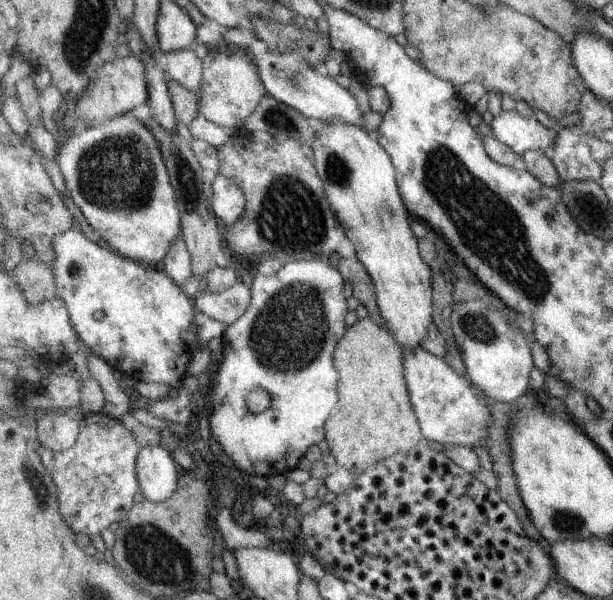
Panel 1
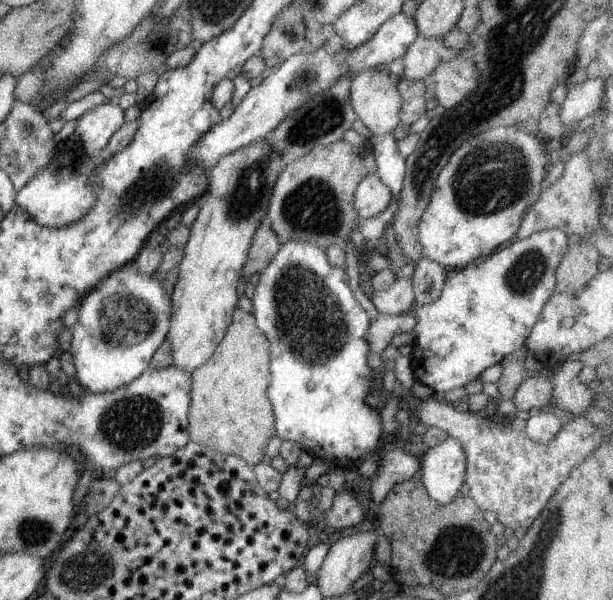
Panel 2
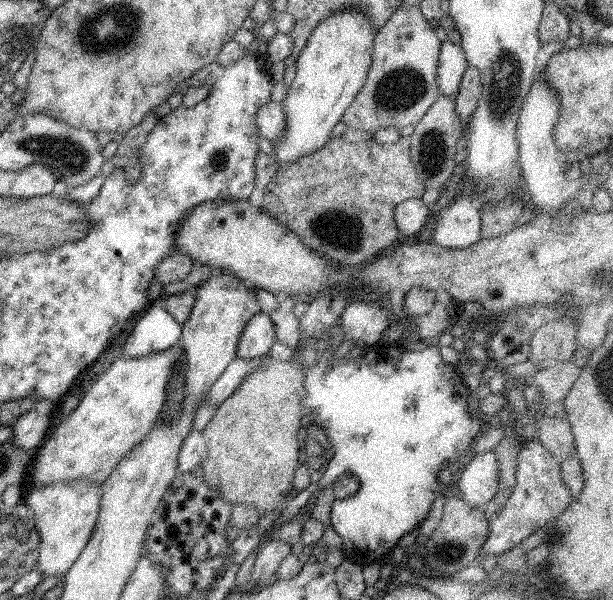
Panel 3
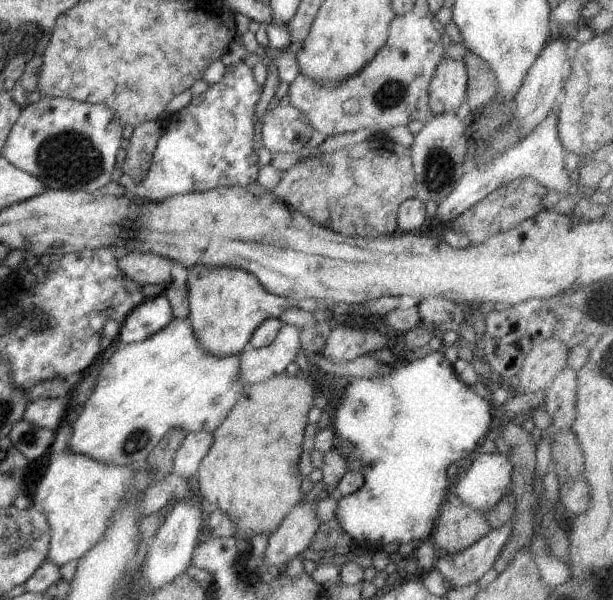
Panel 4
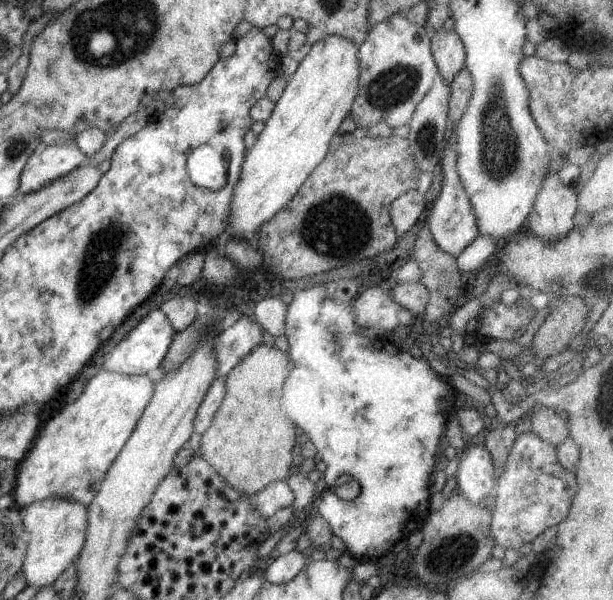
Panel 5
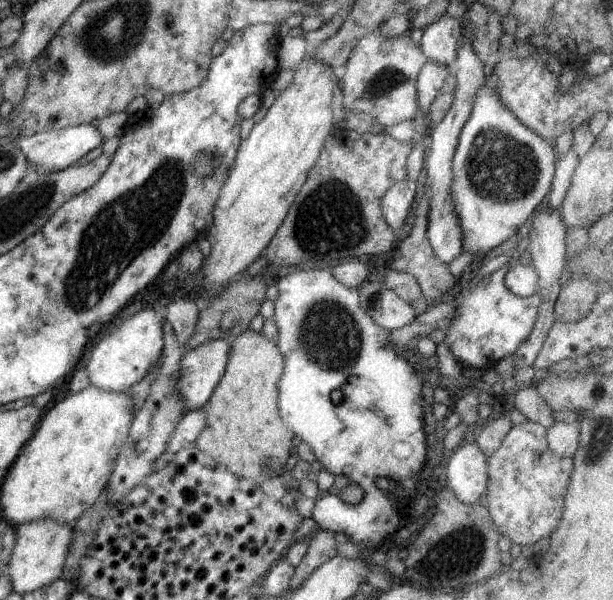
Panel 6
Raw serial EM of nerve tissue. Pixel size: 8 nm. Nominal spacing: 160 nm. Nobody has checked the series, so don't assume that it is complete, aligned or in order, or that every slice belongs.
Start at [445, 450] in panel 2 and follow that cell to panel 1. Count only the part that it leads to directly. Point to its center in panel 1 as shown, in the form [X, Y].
[155, 471]

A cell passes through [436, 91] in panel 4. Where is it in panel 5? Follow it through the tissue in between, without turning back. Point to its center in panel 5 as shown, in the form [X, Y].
[449, 51]

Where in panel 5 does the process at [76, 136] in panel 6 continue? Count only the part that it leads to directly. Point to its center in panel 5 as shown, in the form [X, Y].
[47, 164]

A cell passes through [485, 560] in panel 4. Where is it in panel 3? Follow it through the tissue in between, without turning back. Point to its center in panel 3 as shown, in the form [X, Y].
[540, 497]

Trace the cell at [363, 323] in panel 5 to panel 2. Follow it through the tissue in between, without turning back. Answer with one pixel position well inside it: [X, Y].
[400, 298]

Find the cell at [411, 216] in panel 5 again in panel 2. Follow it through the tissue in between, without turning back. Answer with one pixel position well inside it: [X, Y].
[373, 197]

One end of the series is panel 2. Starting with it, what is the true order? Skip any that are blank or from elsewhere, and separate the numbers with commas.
2, 1, 6, 5, 3, 4

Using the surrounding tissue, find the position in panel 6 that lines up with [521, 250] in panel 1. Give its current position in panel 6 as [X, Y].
[91, 250]

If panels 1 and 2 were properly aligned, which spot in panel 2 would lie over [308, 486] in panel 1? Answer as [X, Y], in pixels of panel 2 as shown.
[304, 486]

